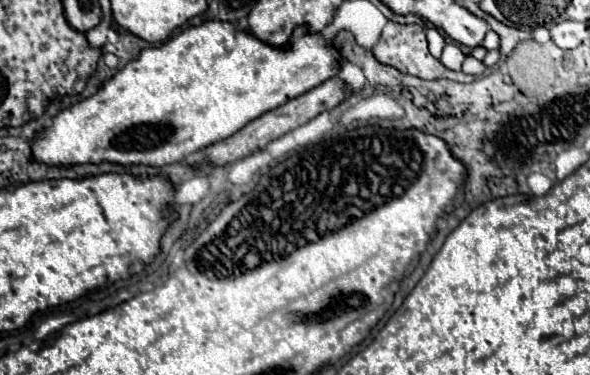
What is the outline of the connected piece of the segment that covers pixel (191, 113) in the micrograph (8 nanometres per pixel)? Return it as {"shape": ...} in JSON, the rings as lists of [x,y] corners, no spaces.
{"shape":[[[205,21],[199,27],[181,31],[163,45],[143,49],[137,59],[129,61],[105,81],[95,95],[61,109],[53,117],[53,125],[35,135],[33,157],[45,161],[45,165],[99,165],[103,161],[115,165],[171,165],[207,145],[231,137],[259,115],[331,79],[337,75],[337,61],[337,49],[325,45],[321,35],[307,33],[305,27],[297,27],[291,37],[291,49],[281,51],[245,33],[235,23]]]}

